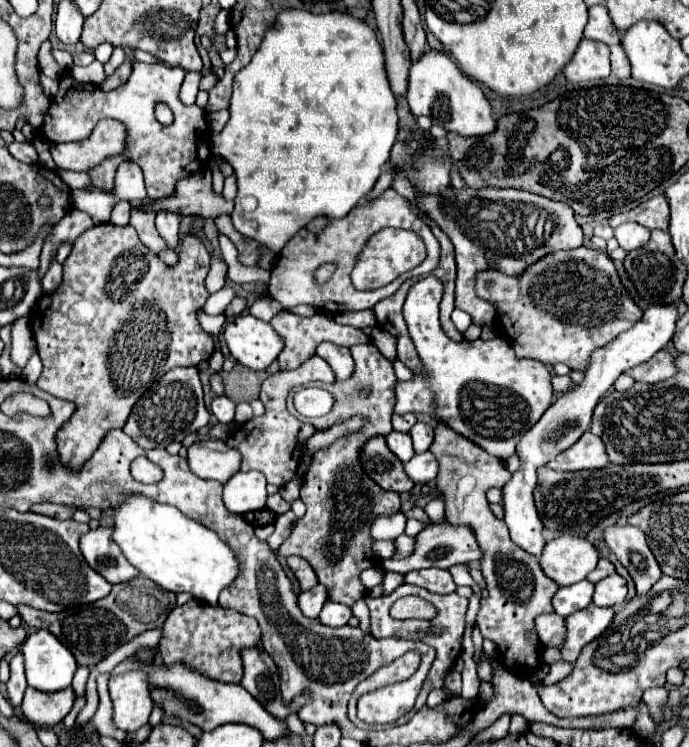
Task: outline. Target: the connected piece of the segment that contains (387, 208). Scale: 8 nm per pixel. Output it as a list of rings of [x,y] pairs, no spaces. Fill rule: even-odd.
[[[385,190],[385,194],[381,194],[381,198],[377,198],[377,202],[369,202],[369,204],[361,204],[357,208],[351,210],[351,214],[347,214],[345,218],[331,218],[329,224],[319,232],[313,234],[309,230],[299,230],[279,254],[275,268],[271,270],[271,280],[269,280],[269,294],[283,304],[283,308],[293,308],[297,304],[311,304],[321,312],[329,312],[329,314],[337,314],[337,312],[345,312],[345,310],[367,310],[373,308],[379,300],[391,296],[407,278],[413,276],[423,276],[435,270],[439,262],[439,242],[433,236],[431,228],[413,214],[413,210],[409,208],[407,200],[397,196],[395,190]],[[383,228],[405,228],[405,230],[413,230],[415,234],[419,234],[425,240],[427,246],[427,258],[425,264],[419,264],[415,270],[399,276],[399,280],[391,282],[389,286],[377,288],[377,290],[357,290],[351,282],[351,268],[357,262],[359,252],[363,250],[365,242],[368,241],[375,232],[383,230]],[[323,264],[335,264],[337,270],[333,272],[333,276],[323,282],[317,284],[315,282],[315,270]]]

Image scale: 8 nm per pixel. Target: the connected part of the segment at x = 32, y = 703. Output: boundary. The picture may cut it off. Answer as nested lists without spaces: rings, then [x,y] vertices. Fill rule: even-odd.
[[[31,686],[25,692],[21,712],[25,720],[33,722],[35,726],[53,726],[61,722],[75,702],[73,688],[57,690],[57,694],[41,694]]]

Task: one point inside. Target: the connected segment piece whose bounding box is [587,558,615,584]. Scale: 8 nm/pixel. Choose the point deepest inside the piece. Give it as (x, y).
(604, 568)

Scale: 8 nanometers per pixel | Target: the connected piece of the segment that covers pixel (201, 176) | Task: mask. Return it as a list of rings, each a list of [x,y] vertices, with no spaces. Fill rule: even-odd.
[[[203,168],[183,180],[177,182],[175,196],[167,200],[157,200],[153,204],[145,204],[145,210],[179,210],[183,216],[203,216],[214,219],[221,214],[230,215],[234,209],[234,201],[223,198],[223,194],[215,194],[211,186],[211,172]]]

